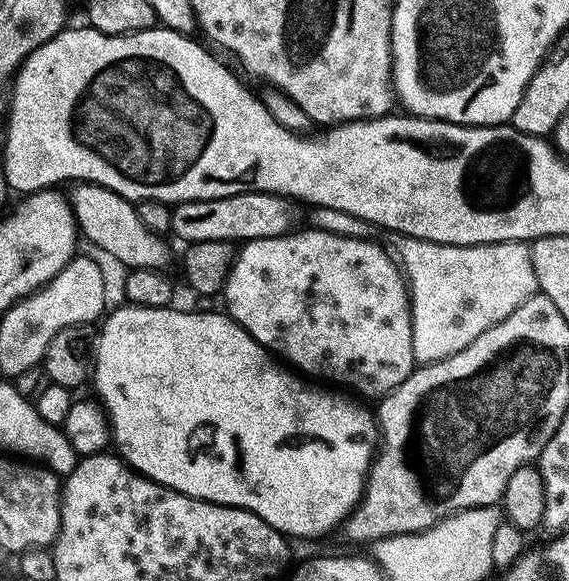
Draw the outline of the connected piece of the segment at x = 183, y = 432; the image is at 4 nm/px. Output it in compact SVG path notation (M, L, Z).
M122 304L119 310L111 309L101 323L102 335L98 338L98 347L95 350L93 347L92 350L92 386L94 382L93 393L97 401L102 403L106 417L110 419L112 446L117 457L130 465L137 474L143 474L153 482L164 484L181 494L205 502L215 502L221 506L251 510L272 529L280 531L283 536L289 536L291 539L318 538L321 534L336 529L337 526L339 529L362 501L366 476L370 473L370 464L374 461L376 447L380 441L375 415L371 411L369 414L364 407L357 406L350 398L341 398L338 394L329 394L326 390L317 390L316 387L309 386L314 384L303 380L297 373L291 372L285 365L275 361L271 351L260 345L239 322L230 317L229 313L189 314L186 310L174 309L157 310L147 306Z

